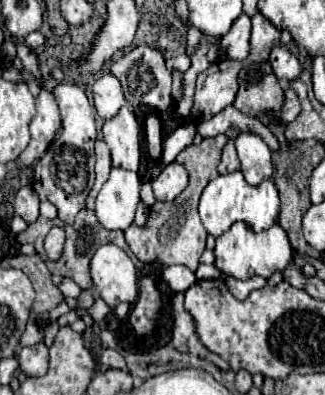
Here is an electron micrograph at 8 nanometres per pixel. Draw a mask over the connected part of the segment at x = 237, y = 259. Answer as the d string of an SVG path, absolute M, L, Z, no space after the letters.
M236 222L228 232L224 232L220 238L216 238L214 256L216 256L214 266L220 270L222 278L232 276L238 280L246 280L252 276L268 278L274 272L282 272L286 266L292 264L294 250L288 242L286 232L278 224L274 224L272 228L268 228L264 232L254 232L246 224Z

